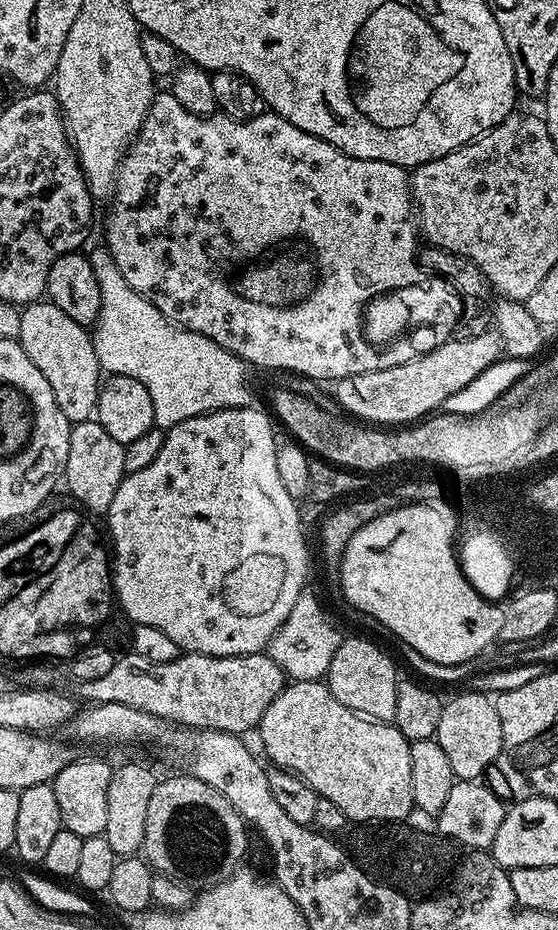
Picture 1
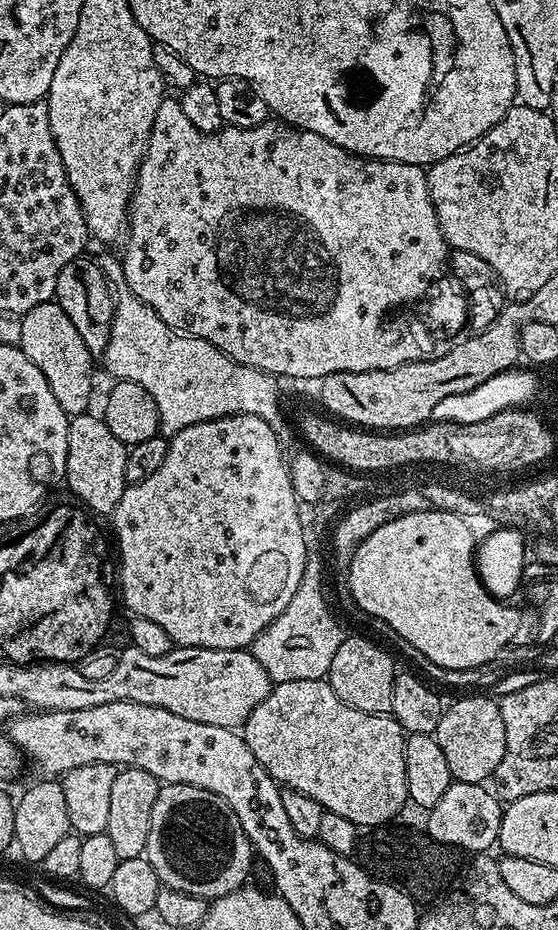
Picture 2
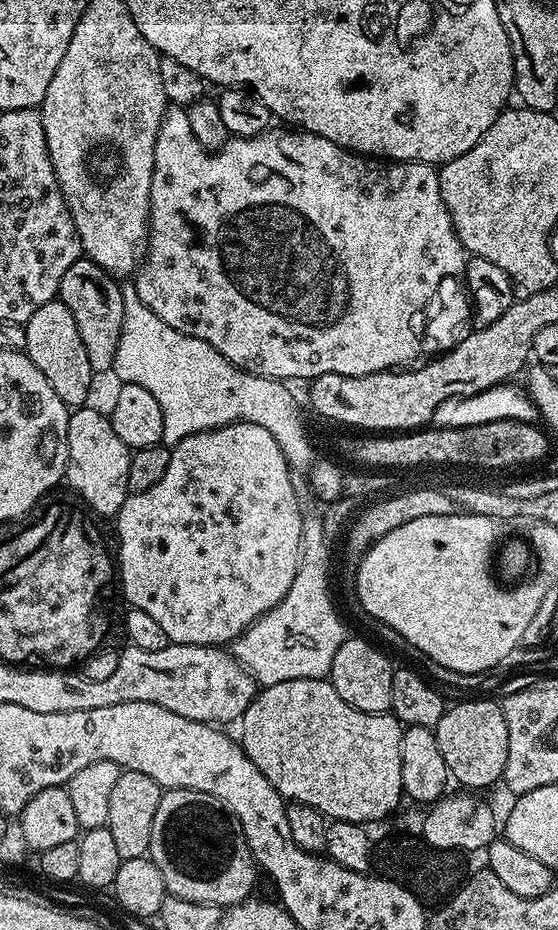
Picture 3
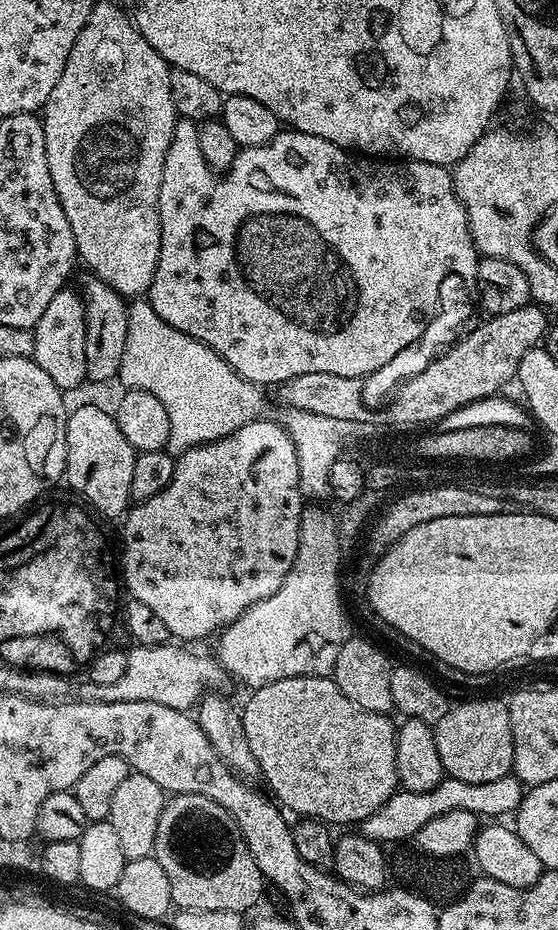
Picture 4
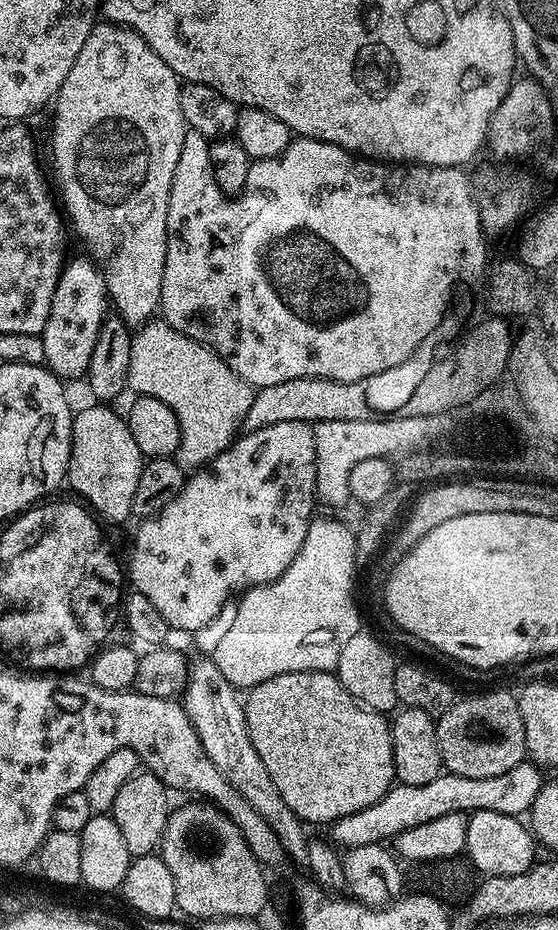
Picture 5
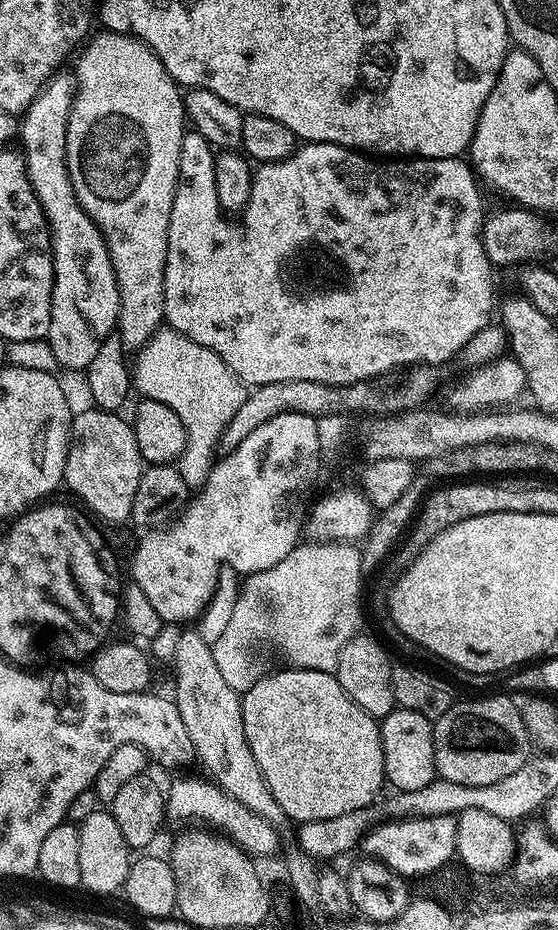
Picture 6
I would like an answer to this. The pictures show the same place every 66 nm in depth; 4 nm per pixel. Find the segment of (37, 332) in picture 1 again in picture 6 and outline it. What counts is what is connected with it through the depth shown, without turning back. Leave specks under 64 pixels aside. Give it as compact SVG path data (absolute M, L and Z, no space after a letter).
M72 74L64 75L53 76L36 95L36 100L24 109L19 117L18 148L24 154L30 186L34 186L34 194L38 194L38 202L48 220L48 232L52 236L54 286L50 330L46 339L61 369L69 368L72 372L83 373L90 366L90 362L94 362L98 346L102 346L102 342L116 332L116 319L120 316L120 291L108 247L104 244L104 236L86 214L86 210L82 210L74 194L74 186L70 182L66 166L66 126L70 118L72 100L76 96L76 77Z

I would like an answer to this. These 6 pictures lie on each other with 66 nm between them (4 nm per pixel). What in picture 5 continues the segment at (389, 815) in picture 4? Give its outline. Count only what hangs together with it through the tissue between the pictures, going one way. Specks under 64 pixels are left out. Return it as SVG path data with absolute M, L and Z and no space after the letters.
M525 762L514 766L514 770L506 770L506 774L498 774L498 778L462 778L442 774L434 778L434 782L426 782L426 786L397 783L374 806L366 806L366 810L358 810L358 814L346 814L346 818L332 821L330 840L344 850L384 844L395 841L406 830L414 830L414 826L423 826L425 822L434 822L434 818L442 818L442 814L455 812L471 814L478 810L494 810L497 814L520 818L531 809L534 798L538 798L542 785L540 775L539 767Z

